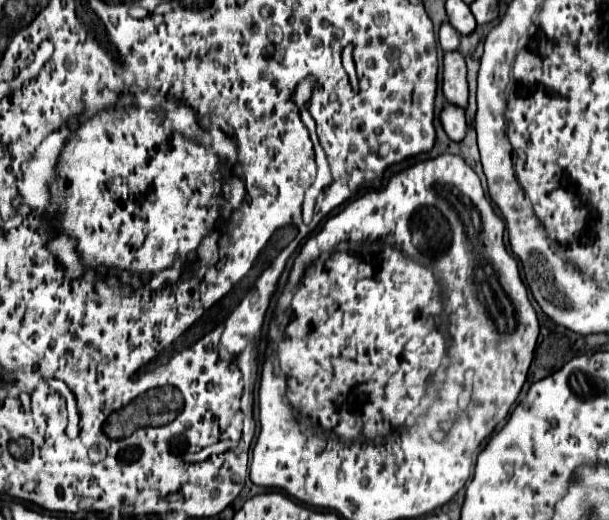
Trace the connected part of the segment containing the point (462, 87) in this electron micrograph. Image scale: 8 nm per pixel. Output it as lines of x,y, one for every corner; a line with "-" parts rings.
460,51
444,53
444,77
442,91
450,103
466,107
468,103
468,83
466,83
466,63

